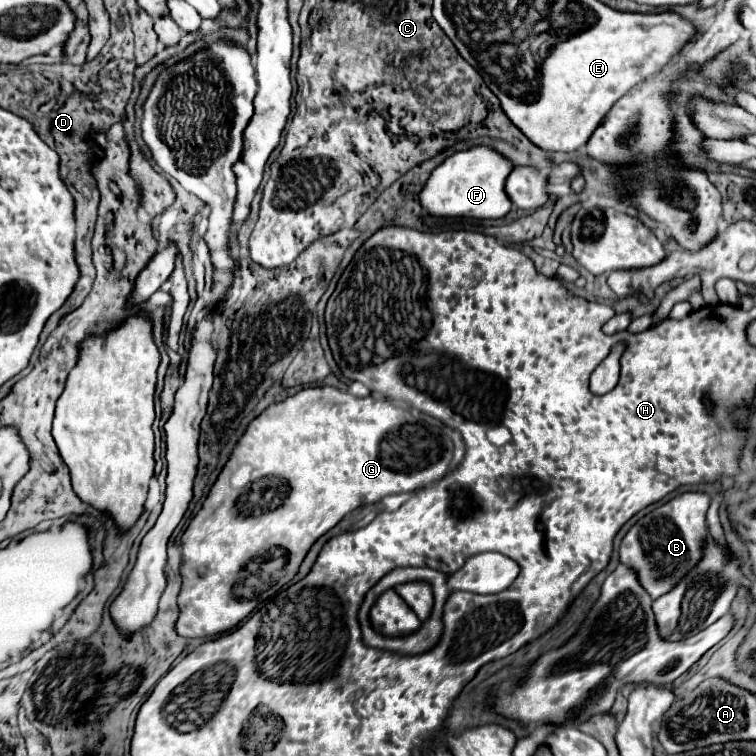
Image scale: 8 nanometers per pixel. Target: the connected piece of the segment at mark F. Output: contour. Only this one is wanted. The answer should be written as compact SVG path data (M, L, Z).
M473 147L457 151L431 173L423 191L419 193L419 203L433 217L501 219L513 207L507 193L503 193L505 179L511 173L511 169L513 169L511 161L491 151L489 147Z

